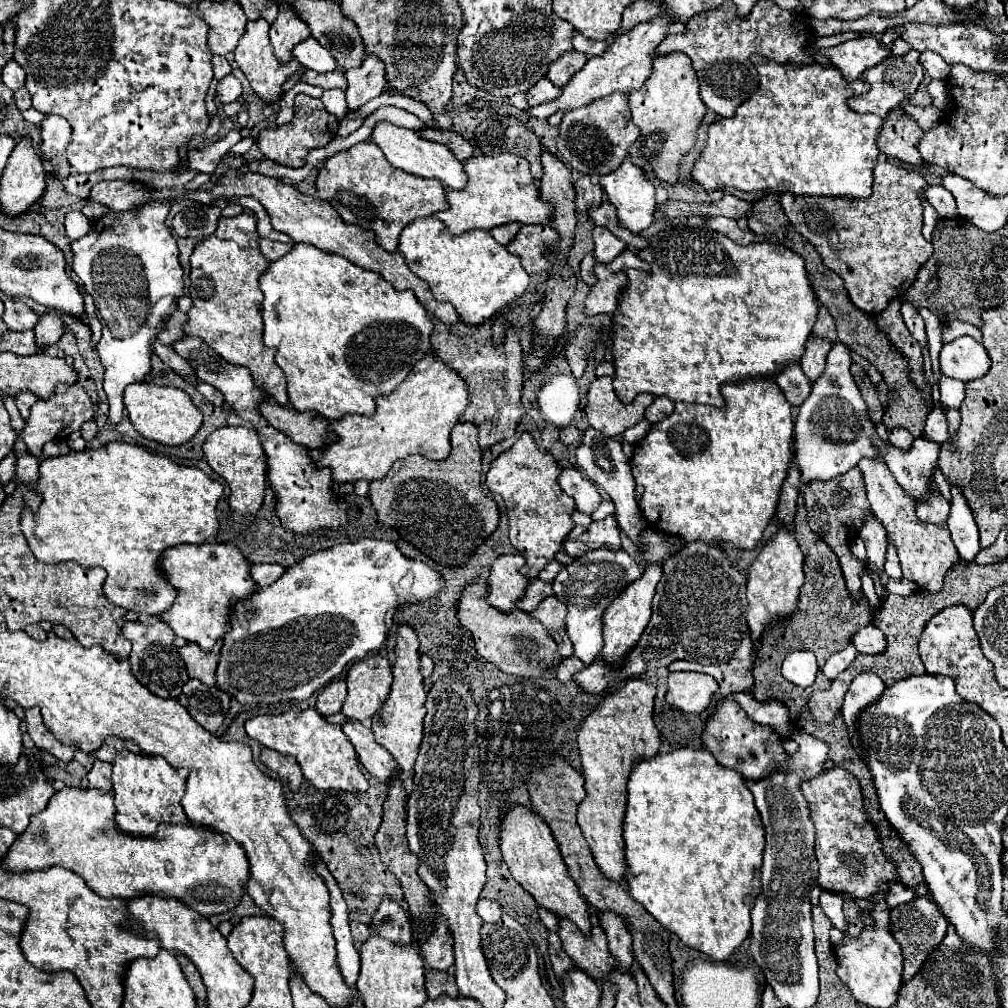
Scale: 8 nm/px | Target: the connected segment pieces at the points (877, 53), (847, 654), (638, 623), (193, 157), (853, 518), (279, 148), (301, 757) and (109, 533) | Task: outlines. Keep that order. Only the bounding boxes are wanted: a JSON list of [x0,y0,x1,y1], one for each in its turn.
[[820,35,890,83],[822,645,858,680],[602,565,662,667],[186,131,242,173],[802,467,870,599],[256,93,338,167],[246,709,368,793],[22,441,222,613]]

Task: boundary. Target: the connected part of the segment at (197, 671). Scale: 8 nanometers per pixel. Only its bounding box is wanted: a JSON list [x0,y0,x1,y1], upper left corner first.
[178,639,222,685]

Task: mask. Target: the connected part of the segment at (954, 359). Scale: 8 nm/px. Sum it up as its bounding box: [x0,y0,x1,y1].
[940,337,990,383]

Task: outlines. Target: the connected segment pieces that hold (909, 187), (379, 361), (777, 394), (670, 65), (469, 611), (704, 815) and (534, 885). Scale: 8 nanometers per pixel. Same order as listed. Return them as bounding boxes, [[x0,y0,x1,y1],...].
[[780,161,932,315],[260,243,432,421],[630,377,792,549],[628,53,706,183],[456,583,562,679],[624,749,764,961],[500,805,588,935]]

